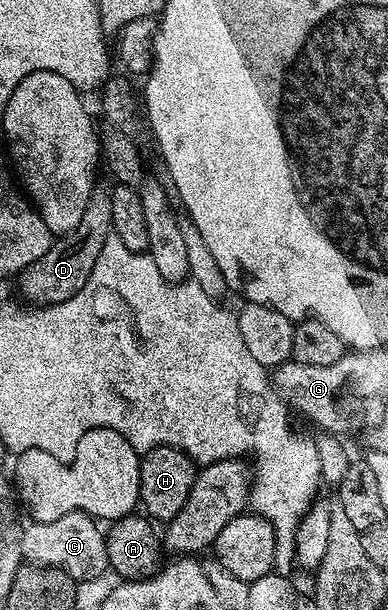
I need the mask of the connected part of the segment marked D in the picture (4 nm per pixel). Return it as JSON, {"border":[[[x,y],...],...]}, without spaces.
{"border":[[[95,189],[88,199],[84,209],[83,219],[76,229],[63,236],[58,236],[51,247],[39,259],[24,268],[17,277],[19,289],[24,297],[34,306],[49,306],[62,304],[79,293],[87,283],[95,261],[99,259],[103,245],[112,236],[113,222],[111,221],[111,193]]]}

